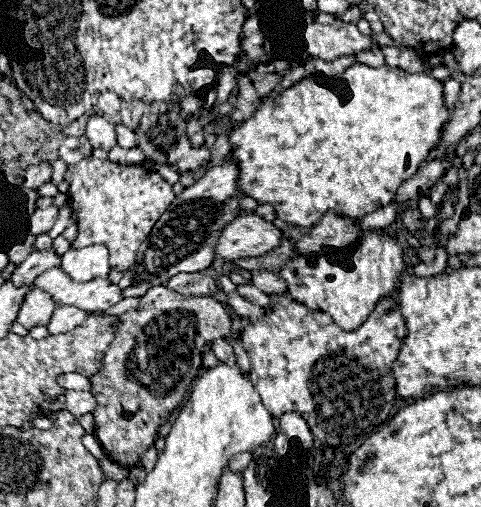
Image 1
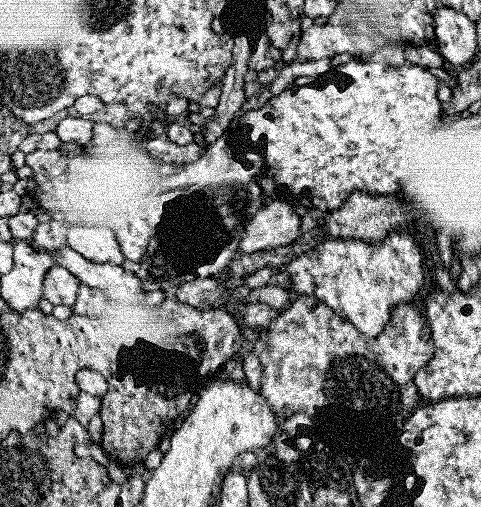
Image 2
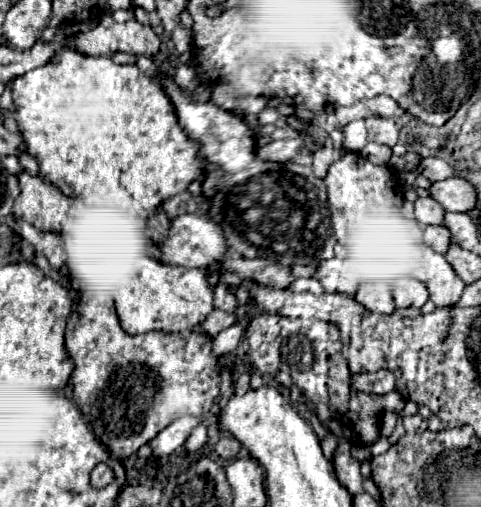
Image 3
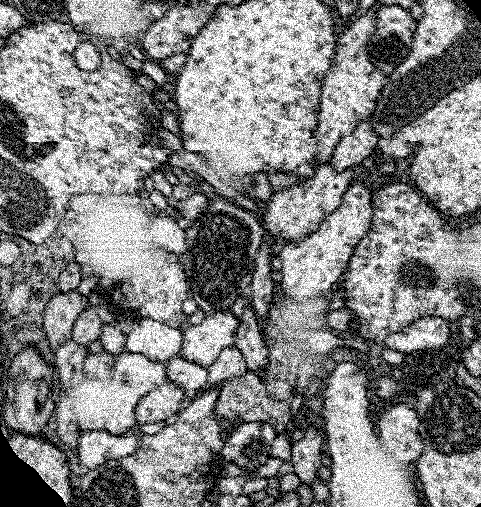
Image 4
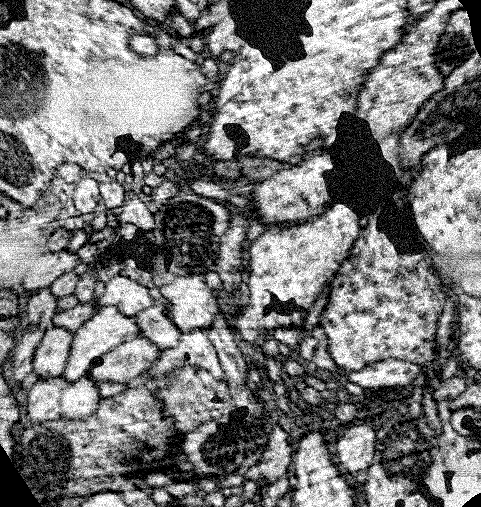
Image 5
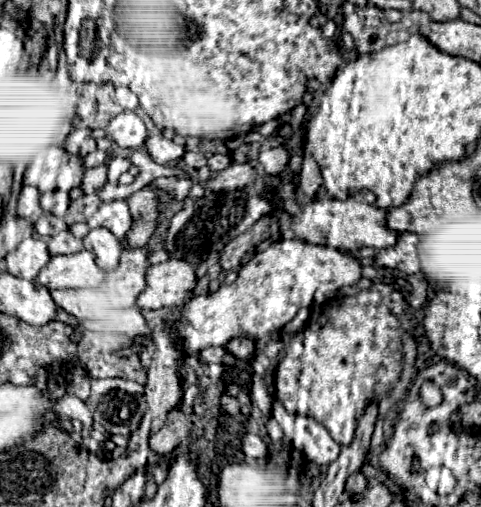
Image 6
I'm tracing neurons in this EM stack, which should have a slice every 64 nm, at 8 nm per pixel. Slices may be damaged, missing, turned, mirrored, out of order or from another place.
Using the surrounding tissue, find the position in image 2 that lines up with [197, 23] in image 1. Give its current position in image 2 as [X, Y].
[185, 25]

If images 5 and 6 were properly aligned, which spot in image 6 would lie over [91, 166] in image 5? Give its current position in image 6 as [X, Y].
[150, 114]

